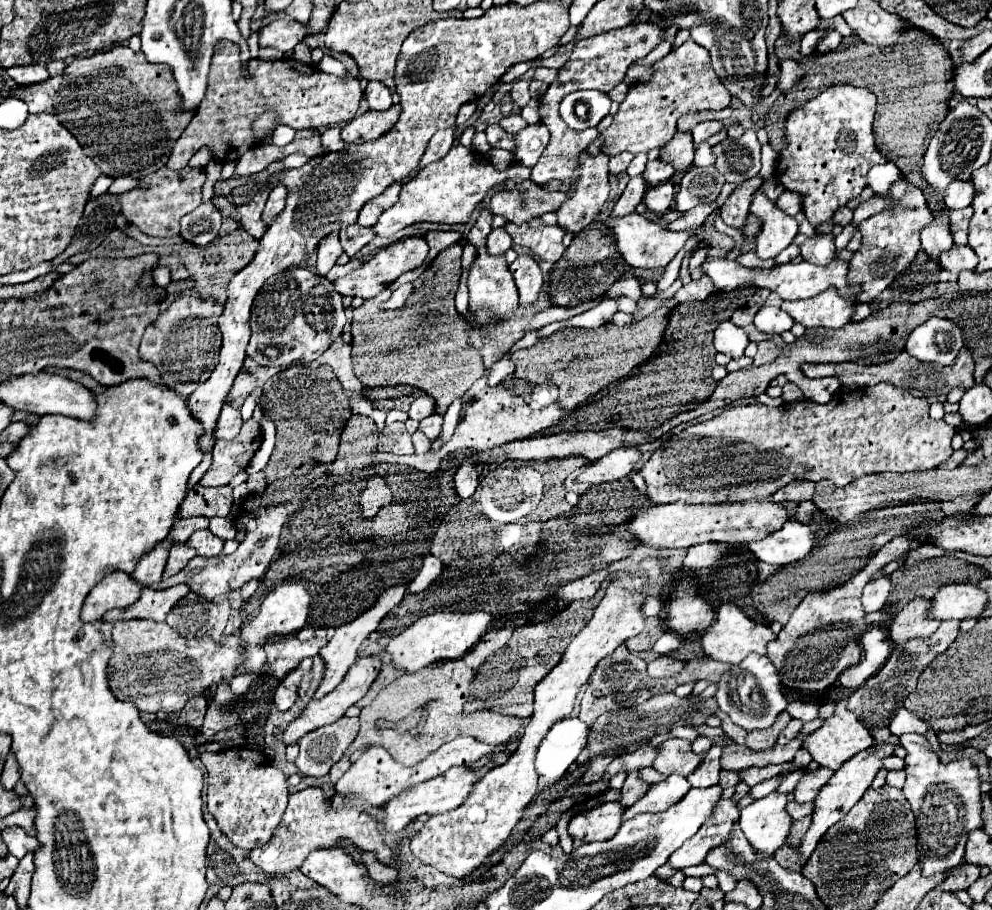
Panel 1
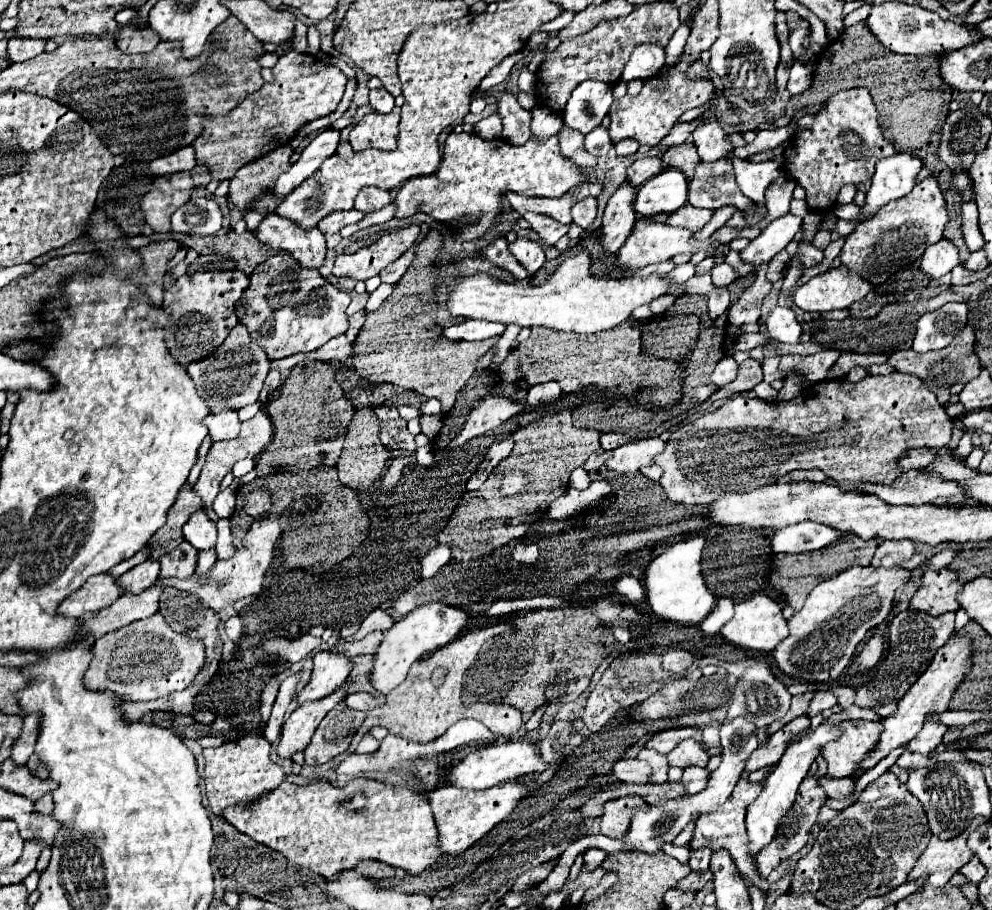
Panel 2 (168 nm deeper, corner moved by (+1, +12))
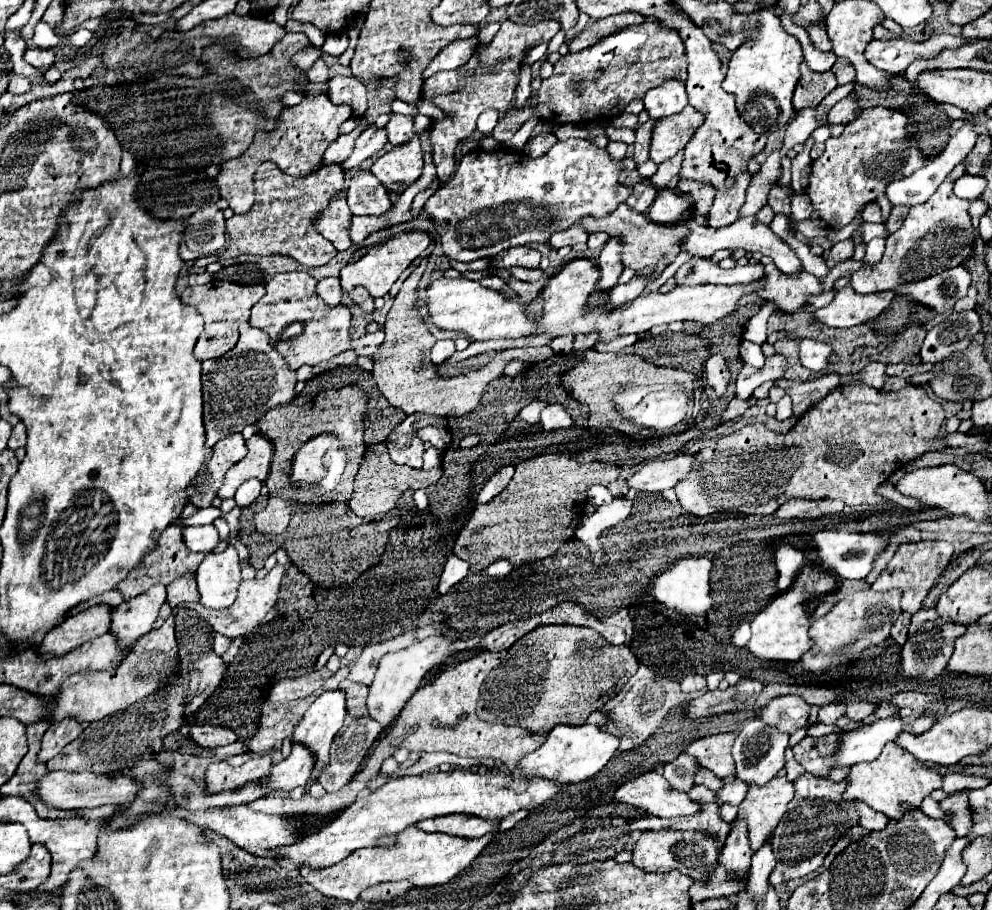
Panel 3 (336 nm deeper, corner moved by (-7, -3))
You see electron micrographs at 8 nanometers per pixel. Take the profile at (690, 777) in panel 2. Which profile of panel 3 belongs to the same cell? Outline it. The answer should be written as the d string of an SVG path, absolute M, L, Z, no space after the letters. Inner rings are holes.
M735 778L733 782L725 784L725 786L717 792L717 796L719 796L719 804L729 802L729 804L739 806L741 800L745 800L747 792L749 792L749 784L743 784L743 780L737 780L737 778Z

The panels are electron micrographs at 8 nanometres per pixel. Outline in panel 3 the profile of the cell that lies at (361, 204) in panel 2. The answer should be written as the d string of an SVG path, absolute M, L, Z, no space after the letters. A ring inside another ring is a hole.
M357 172L347 190L347 202L355 216L379 216L391 208L391 198L371 172Z

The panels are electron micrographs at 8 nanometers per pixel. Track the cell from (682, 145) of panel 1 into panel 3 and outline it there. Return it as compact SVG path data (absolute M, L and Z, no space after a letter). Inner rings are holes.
M679 180L677 192L689 196L689 202L691 202L691 208L693 208L691 214L701 214L701 216L709 214L713 198L715 198L713 186L699 184L699 182L693 182L693 180Z

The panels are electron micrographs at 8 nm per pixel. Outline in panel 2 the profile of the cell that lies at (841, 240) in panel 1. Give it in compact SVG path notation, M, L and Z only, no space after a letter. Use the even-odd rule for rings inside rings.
M895 153L893 157L879 159L875 165L873 185L867 191L865 205L861 207L861 215L855 223L871 219L885 203L905 197L915 187L915 177L921 167L921 159L907 153Z

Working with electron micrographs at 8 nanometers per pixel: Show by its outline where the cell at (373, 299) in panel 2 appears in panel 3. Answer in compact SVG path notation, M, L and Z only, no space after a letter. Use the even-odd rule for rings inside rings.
M285 272L277 274L273 280L265 284L267 294L253 306L249 324L267 332L275 342L277 352L285 356L289 368L297 370L303 364L315 366L325 362L349 348L353 348L359 356L373 356L375 350L383 344L383 332L367 334L359 340L349 338L351 310L347 306L331 308L317 296L317 280L307 272Z

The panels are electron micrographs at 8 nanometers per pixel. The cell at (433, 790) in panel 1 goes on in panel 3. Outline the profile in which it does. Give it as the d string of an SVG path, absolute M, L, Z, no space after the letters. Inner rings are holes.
M559 724L555 726L549 734L545 744L531 752L529 756L525 756L517 770L513 770L511 774L515 778L555 778L561 784L575 784L575 782L583 782L591 776L595 776L617 752L619 748L619 738L615 734L605 732L601 726L595 724L583 724L583 726L567 726L567 724Z

